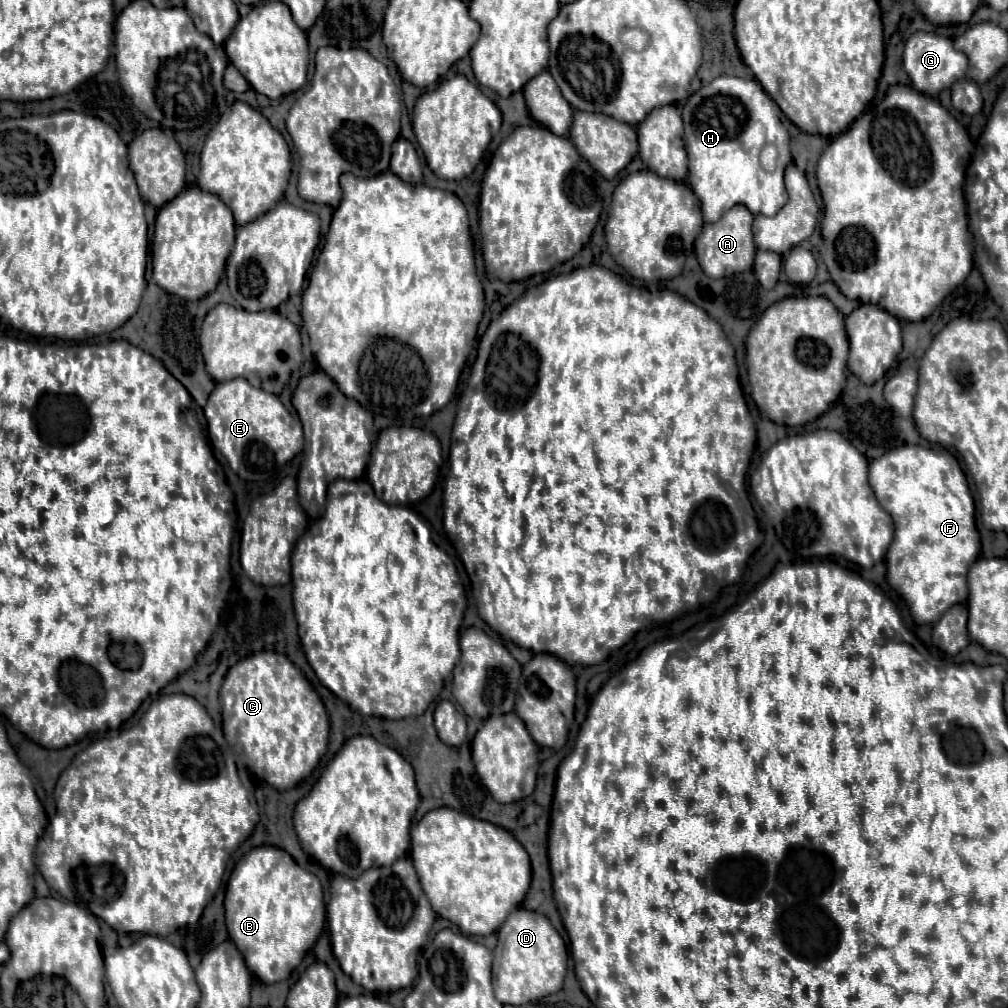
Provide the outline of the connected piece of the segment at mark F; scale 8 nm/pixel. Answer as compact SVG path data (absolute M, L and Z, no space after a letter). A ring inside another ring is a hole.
M901 446L869 464L869 484L879 504L893 516L895 538L887 552L887 580L907 602L917 624L935 624L953 604L967 600L967 570L979 556L981 540L975 528L975 504L957 458L947 450Z

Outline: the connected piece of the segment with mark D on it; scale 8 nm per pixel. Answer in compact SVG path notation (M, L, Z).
M517 908L499 928L497 938L497 948L493 950L493 988L501 1004L521 1006L561 990L567 970L567 948L547 916Z

